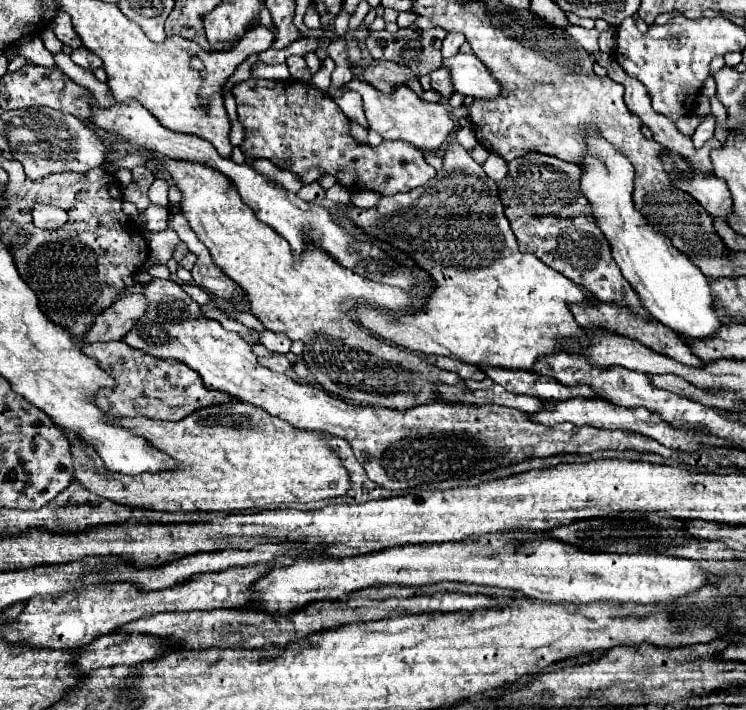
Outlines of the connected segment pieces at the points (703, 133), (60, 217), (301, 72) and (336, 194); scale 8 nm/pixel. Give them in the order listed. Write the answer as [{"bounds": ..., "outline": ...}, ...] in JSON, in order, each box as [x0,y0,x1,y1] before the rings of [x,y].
[{"bounds":[692,114,716,148],"outline":[[[712,114],[706,116],[706,118],[700,122],[700,126],[696,128],[696,132],[692,134],[692,140],[694,140],[696,148],[700,148],[706,140],[710,140],[710,138],[714,136],[714,124],[716,124],[716,118],[714,118]]]},{"bounds":[32,204,68,230],"outline":[[[34,204],[32,208],[32,218],[34,224],[40,228],[48,228],[48,230],[56,230],[60,226],[64,226],[68,221],[68,214],[60,208],[50,208],[48,204]]]},{"bounds":[286,56,310,82],"outline":[[[288,56],[286,66],[290,68],[290,74],[300,82],[310,82],[310,72],[306,66],[306,60],[302,56]]]},{"bounds":[326,184,348,204],"outline":[[[334,184],[326,194],[328,194],[330,200],[336,200],[336,202],[342,202],[342,204],[348,204],[348,188],[344,188],[344,186],[340,186],[340,184]]]}]

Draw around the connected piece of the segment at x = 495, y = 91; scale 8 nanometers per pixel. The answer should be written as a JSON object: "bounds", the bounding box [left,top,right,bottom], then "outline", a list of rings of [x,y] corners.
{"bounds":[444,54,500,100],"outline":[[[456,54],[444,60],[444,66],[450,68],[450,76],[456,92],[464,96],[488,98],[488,100],[500,96],[500,82],[474,54]]]}

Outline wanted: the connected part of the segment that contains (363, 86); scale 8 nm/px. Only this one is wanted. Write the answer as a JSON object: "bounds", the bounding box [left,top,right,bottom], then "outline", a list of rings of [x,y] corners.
{"bounds":[346,80,456,152],"outline":[[[352,80],[350,84],[346,84],[346,88],[348,90],[356,90],[362,96],[364,112],[366,112],[366,118],[368,118],[368,126],[370,126],[370,130],[376,130],[382,138],[408,142],[408,144],[416,146],[422,152],[424,150],[426,152],[438,152],[438,148],[446,142],[446,138],[456,128],[456,122],[452,120],[454,116],[450,114],[450,110],[446,106],[442,106],[440,102],[430,104],[430,102],[422,100],[408,86],[400,86],[392,94],[382,94],[380,90],[376,90],[374,86],[370,86],[366,82]]]}

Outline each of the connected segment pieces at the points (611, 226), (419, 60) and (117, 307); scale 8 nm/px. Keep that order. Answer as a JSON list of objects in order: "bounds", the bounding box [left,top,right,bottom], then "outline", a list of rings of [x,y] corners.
[{"bounds":[582,128,724,338],"outline":[[[588,128],[588,160],[582,164],[582,194],[592,204],[592,214],[604,236],[612,244],[612,256],[622,276],[638,292],[644,308],[660,324],[684,338],[712,338],[718,334],[724,314],[718,312],[708,278],[682,256],[668,238],[652,230],[644,216],[636,212],[632,202],[634,168],[606,140],[596,136],[596,128]]]},{"bounds":[366,16,446,76],"outline":[[[418,16],[412,26],[400,28],[396,34],[390,34],[386,30],[370,32],[366,38],[366,48],[370,50],[370,54],[376,60],[390,60],[400,66],[408,66],[416,76],[424,76],[424,74],[430,74],[436,68],[440,68],[440,64],[442,64],[440,46],[442,46],[444,36],[446,36],[446,32],[440,26],[434,26],[434,22],[428,20],[426,16]]]},{"bounds":[88,294,148,342],"outline":[[[140,294],[126,296],[106,308],[88,332],[88,342],[114,342],[122,340],[148,310],[148,298]]]}]

